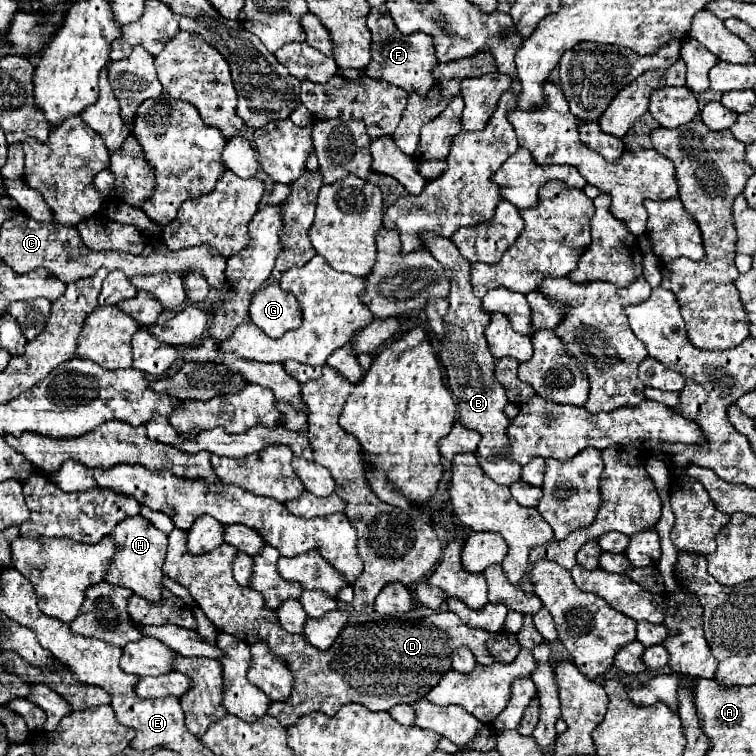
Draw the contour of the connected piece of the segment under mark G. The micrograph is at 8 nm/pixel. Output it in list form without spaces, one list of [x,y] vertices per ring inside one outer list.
[[[268,283],[262,289],[258,289],[250,303],[250,319],[268,335],[268,337],[282,337],[286,331],[296,329],[300,325],[300,309],[296,307],[296,297],[284,289],[280,289],[278,283]]]

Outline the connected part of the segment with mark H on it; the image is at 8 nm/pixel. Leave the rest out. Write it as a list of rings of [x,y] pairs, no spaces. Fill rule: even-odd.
[[[132,517],[132,519],[124,519],[124,523],[120,523],[120,527],[116,527],[116,531],[112,531],[112,537],[116,539],[116,559],[112,559],[112,567],[108,569],[106,581],[132,589],[136,595],[158,603],[162,599],[162,566],[164,564],[168,536],[164,535],[160,529],[156,529],[148,519],[144,517]]]

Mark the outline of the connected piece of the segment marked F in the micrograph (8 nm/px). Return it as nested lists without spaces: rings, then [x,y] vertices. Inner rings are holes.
[[[386,5],[372,7],[372,11],[368,13],[368,29],[372,31],[372,63],[368,63],[364,73],[370,75],[372,79],[384,79],[392,85],[398,85],[408,93],[414,91],[418,95],[426,95],[436,83],[432,73],[434,67],[438,65],[434,53],[434,39],[420,31],[412,35],[402,35],[396,29]]]

